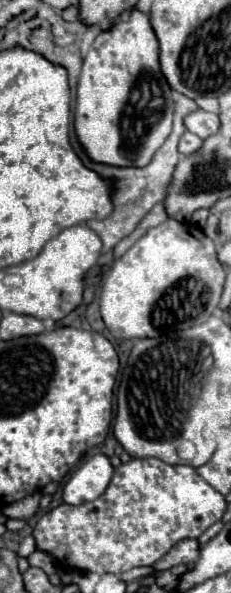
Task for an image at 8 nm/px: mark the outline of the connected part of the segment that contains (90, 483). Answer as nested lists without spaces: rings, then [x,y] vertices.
[[[105,455],[87,459],[65,483],[63,501],[69,505],[81,505],[97,499],[107,489],[113,477],[113,467]]]

